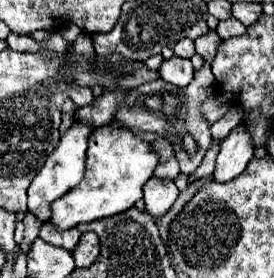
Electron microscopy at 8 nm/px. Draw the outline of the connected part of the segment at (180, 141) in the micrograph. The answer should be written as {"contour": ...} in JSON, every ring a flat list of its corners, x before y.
{"contour":[[204,64,202,70,198,70,194,74,194,80,186,88,176,88,164,80,154,80,154,82,138,86,138,88,132,88,124,96,124,102,118,104,120,108,116,110,114,120,124,124,126,128,140,128,146,132,162,134,166,140,170,140,174,144,176,160,180,162,180,170,184,174,192,174,200,166,200,162,212,142,210,124,202,116,202,110,200,110,202,102,210,94,214,94,214,74,212,74,210,66]]}

